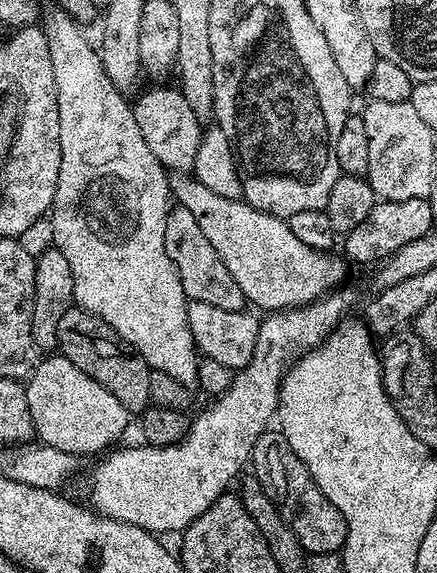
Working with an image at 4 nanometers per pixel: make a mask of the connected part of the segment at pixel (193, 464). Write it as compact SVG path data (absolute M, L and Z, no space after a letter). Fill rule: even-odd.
M347 287L301 307L270 311L264 317L266 320L259 323L251 362L234 375L231 386L212 401L206 412L192 417L189 433L179 444L162 448L118 447L101 458L106 460L98 459L89 484L88 503L93 511L154 534L184 533L207 506L226 495L228 488L225 487L246 471L255 442L277 415L281 380L289 365L312 348L318 348L346 319L348 312L345 311L353 304L353 292Z

